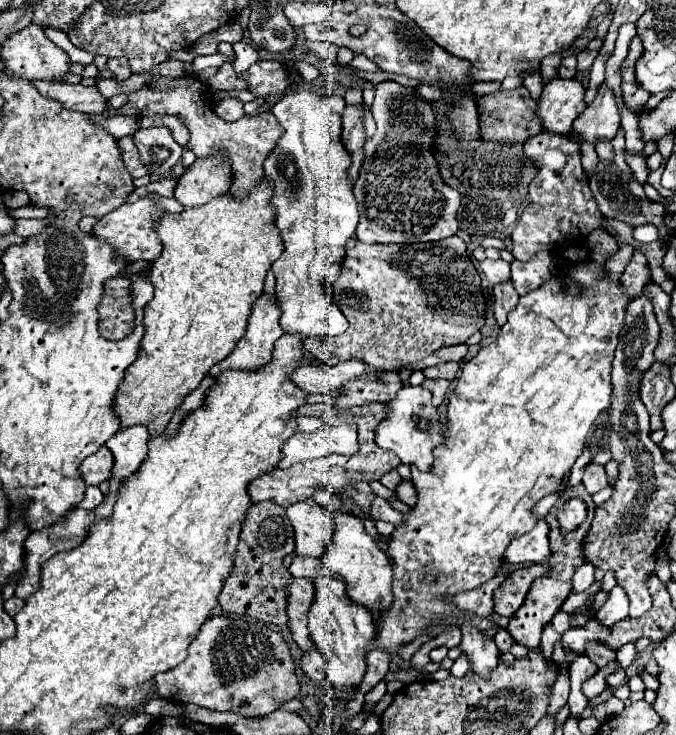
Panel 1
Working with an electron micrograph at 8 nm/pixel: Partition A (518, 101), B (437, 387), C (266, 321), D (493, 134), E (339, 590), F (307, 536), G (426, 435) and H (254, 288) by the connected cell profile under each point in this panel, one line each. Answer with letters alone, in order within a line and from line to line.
A D
B
C
E
F
G
H

